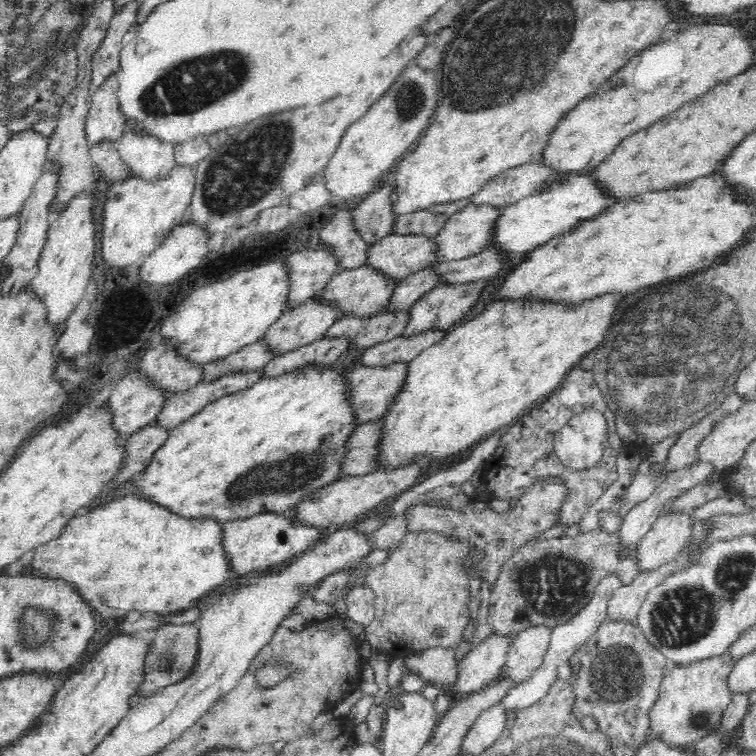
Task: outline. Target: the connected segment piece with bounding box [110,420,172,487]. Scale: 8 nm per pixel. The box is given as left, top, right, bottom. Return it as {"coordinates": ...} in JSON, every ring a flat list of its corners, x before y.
{"coordinates":[[156,420,136,433,130,434,127,438,128,455,130,456,126,460,126,467,116,476,110,486,116,487,124,481,144,474,148,466,151,466,156,452,165,445,171,432,172,429,164,427]]}

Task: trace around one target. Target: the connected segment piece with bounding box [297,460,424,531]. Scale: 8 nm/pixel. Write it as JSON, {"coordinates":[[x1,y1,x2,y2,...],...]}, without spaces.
{"coordinates":[[412,460,406,465,380,468,366,474,346,474,332,484,318,489,311,497,298,504,297,518,304,524,324,527,327,531,338,528,344,522,359,520,380,505,389,502,410,488,422,474,424,464]]}

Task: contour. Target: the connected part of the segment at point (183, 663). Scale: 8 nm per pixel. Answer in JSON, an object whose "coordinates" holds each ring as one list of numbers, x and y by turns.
{"coordinates":[[128,610,124,616,124,622,128,622,128,626,132,626,132,630,144,630,144,634,152,634,152,638,154,638,153,647,146,659,148,674,140,685,139,693,131,698,131,705,136,704,138,696,152,695,158,689,174,684,184,676,191,674,196,650,198,650,198,645,196,645,199,632,196,627,197,623,160,626,160,616,157,613,148,612,148,610]]}

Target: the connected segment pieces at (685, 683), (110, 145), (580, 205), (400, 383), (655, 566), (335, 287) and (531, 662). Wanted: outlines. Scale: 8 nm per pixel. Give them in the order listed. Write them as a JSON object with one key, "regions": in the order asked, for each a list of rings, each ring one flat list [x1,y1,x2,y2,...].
{"regions":[[[726,653,687,665,671,665,661,679,656,702,648,710,650,740,662,741,668,747,687,749,696,738,708,734,730,704,732,694,726,680,732,667]],[[104,141,89,147,97,177,113,183,120,183,130,176,129,166,122,160,117,145,118,143]],[[570,173,560,177,549,189,505,207,503,215,498,217,495,240,492,243,516,255,526,255,552,237,570,232,582,221,597,217,612,203,620,201,613,188,605,186,595,173,590,175]],[[398,360,390,364,363,364,356,368,350,376,352,380,352,392,354,392,354,406,358,411,358,423,366,423,376,418,384,418,392,412,392,406,404,390,406,390,407,376,410,360]],[[660,514,634,548,636,575,657,571,678,558,692,534,689,514]],[[364,263,356,268,344,268,332,277,328,286,322,292,323,298,337,302,346,314,359,314,360,316,372,316,386,309,391,304,391,298,396,287,405,278,394,278,381,268]],[[548,625,518,631,504,661,503,679,516,685,526,681,543,663,552,631]]]}

